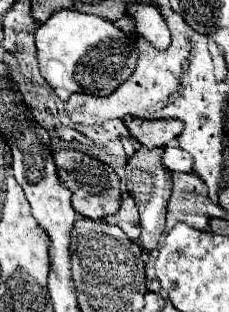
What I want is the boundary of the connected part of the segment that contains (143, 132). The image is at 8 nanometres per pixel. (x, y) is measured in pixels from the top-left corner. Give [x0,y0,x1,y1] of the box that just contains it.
[124,117,182,149]

